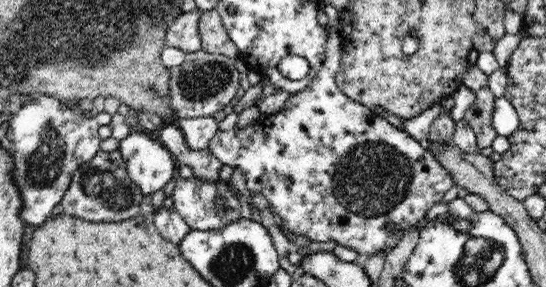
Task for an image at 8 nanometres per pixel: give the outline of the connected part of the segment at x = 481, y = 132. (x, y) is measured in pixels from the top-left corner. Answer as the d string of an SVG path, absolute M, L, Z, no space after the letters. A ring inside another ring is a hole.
M490 88L479 89L475 93L474 103L470 105L470 108L464 114L463 119L476 133L479 149L492 146L494 139L498 136L492 124L495 99L496 97L490 92Z

